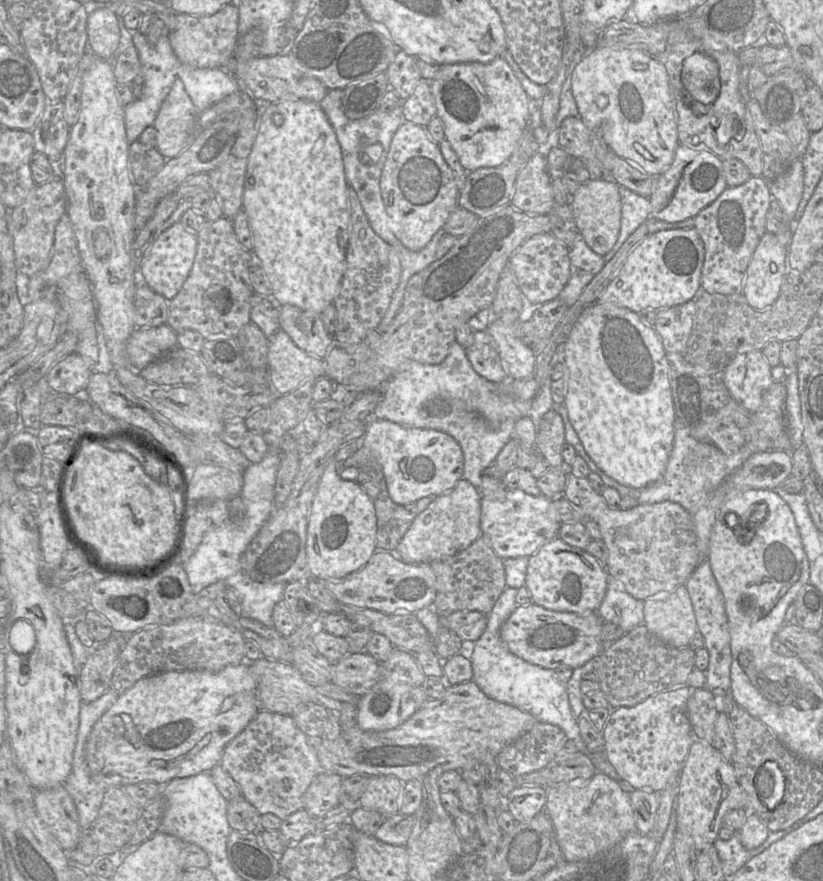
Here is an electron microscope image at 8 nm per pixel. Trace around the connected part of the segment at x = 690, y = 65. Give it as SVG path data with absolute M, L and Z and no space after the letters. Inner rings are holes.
M695 52L684 60L681 80L691 97L702 104L712 104L719 95L719 66L702 52Z

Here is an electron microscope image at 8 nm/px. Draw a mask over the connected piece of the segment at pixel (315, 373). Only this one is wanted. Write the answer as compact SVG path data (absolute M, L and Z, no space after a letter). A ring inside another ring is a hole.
M283 329L268 339L268 370L269 384L278 396L292 392L310 379L325 377L324 360L300 349Z

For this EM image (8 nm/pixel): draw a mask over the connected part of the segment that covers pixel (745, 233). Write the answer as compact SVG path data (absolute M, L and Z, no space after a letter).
M752 176L742 185L727 187L714 202L697 214L694 228L704 246L701 290L723 295L742 293L748 264L766 232L766 215L771 199L769 182L762 176Z

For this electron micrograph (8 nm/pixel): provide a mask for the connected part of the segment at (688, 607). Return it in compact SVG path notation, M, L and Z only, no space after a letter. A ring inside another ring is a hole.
M680 585L675 588L672 592L659 592L663 594L658 599L649 598L643 601L644 604L644 625L651 634L665 642L666 644L674 648L689 647L690 641L693 636L697 633L697 622L692 606L692 602L685 585Z

